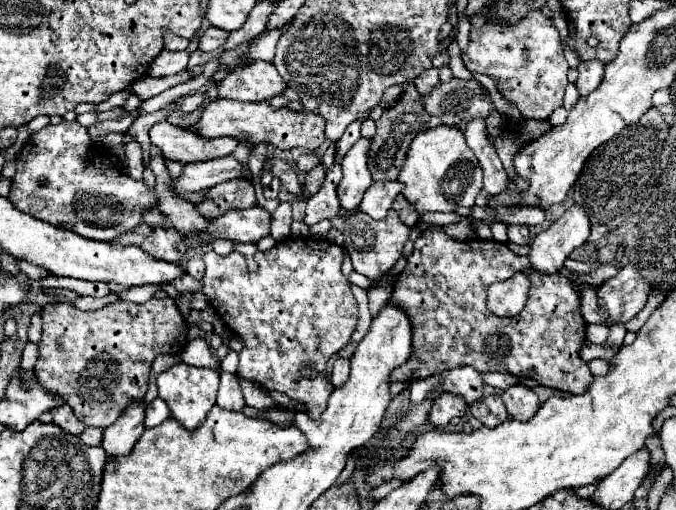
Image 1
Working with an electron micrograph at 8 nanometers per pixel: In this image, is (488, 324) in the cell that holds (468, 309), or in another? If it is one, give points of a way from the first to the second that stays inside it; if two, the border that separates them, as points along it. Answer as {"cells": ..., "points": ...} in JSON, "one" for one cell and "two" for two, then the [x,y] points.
{"cells":"one","points":[[476,325]]}

